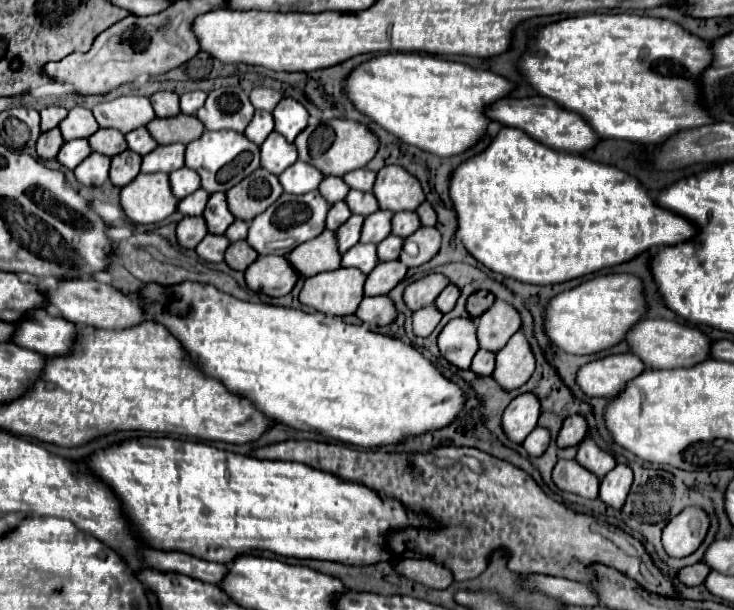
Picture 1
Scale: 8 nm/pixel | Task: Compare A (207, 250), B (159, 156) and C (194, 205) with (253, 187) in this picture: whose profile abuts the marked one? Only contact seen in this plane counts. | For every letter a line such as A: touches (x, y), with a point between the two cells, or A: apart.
A: apart
B: apart
C: apart

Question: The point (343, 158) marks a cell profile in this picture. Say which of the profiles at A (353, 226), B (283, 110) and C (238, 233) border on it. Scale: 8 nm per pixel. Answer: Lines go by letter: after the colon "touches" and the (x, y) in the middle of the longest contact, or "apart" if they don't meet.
A: apart
B: touches (301, 131)
C: apart

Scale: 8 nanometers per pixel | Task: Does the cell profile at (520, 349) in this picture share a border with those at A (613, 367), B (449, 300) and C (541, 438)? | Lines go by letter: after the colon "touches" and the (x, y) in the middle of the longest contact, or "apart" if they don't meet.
A: apart
B: apart
C: apart

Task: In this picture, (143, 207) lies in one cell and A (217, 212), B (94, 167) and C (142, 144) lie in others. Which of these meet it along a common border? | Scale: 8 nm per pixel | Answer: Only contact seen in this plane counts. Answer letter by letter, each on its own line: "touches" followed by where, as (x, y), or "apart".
A: apart
B: apart
C: apart

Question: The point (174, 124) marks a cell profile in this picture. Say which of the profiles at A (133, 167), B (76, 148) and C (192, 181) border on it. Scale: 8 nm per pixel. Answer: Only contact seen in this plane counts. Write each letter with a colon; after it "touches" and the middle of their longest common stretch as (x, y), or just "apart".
A: apart
B: apart
C: apart

